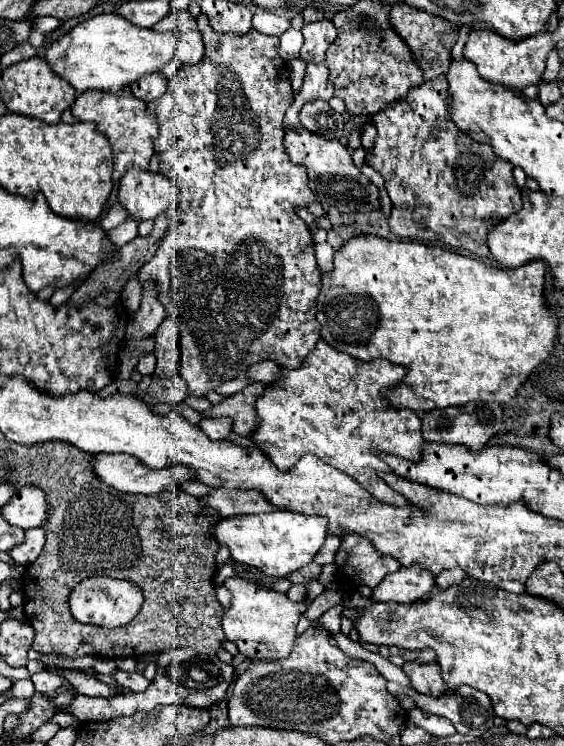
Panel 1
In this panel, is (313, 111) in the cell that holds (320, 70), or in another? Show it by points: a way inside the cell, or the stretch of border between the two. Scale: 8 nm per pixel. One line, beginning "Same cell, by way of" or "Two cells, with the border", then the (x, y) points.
Two cells, with the border (299, 125), (299, 113), (302, 109), (302, 106), (305, 106), (306, 102), (311, 102), (317, 99), (328, 101)

